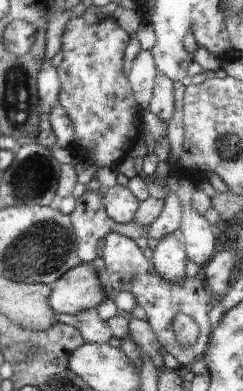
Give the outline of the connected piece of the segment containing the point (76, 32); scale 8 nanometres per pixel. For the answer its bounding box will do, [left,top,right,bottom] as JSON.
[59,17,146,169]

